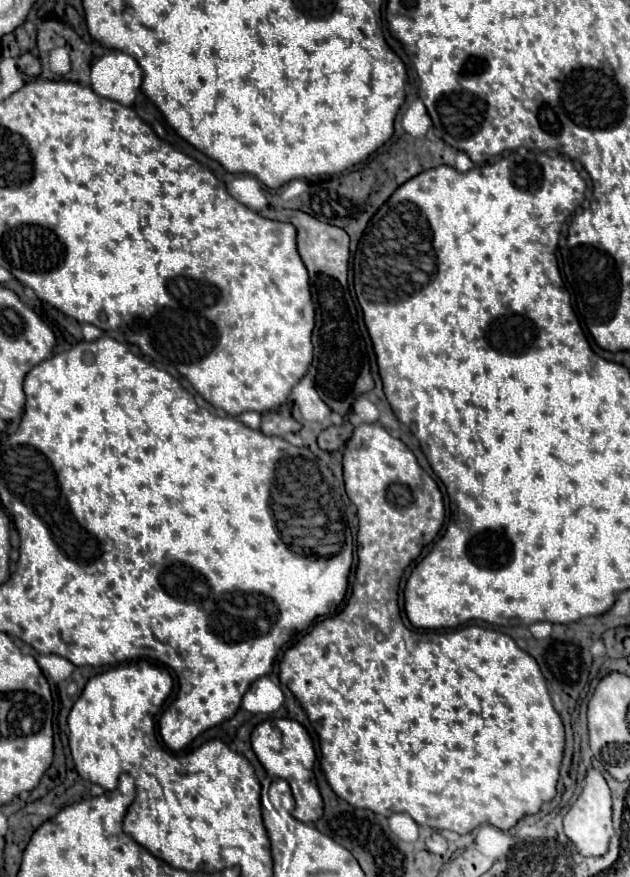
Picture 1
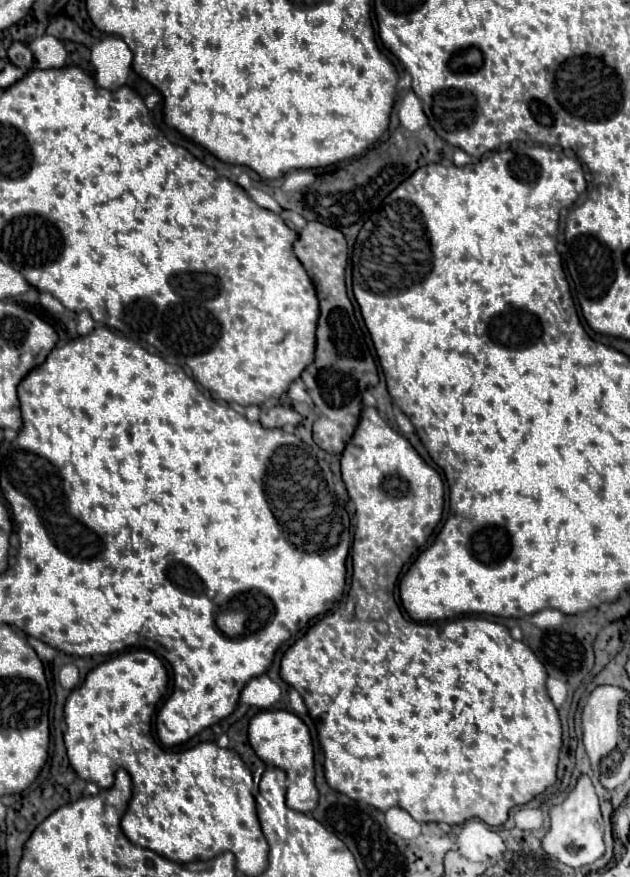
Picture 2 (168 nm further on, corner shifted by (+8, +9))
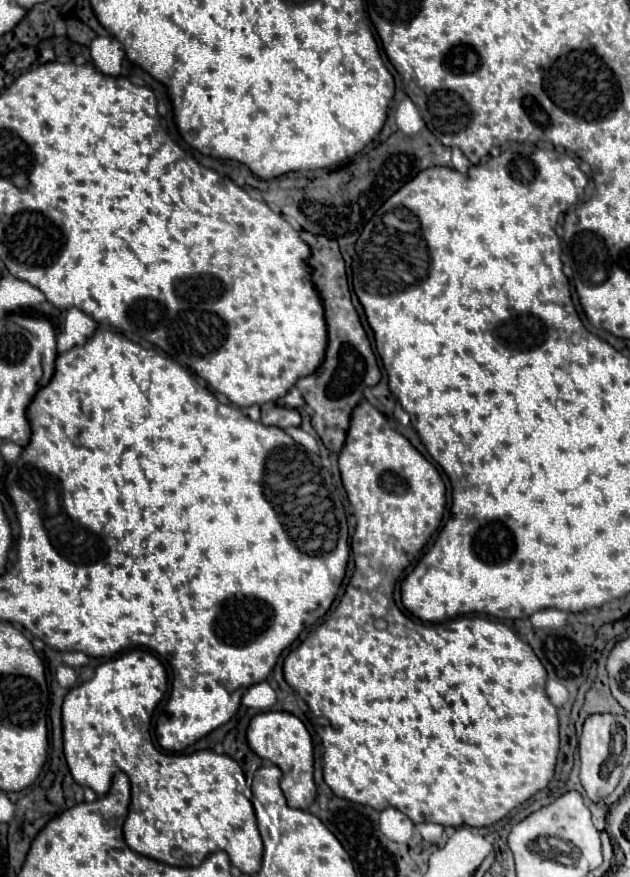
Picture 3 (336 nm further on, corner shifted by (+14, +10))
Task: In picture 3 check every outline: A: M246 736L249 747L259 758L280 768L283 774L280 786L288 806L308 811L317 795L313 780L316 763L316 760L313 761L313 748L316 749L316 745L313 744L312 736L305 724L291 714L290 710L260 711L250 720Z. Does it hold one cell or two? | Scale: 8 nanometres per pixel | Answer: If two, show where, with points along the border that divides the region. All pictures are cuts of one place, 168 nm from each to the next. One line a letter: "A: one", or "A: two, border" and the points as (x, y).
A: one

